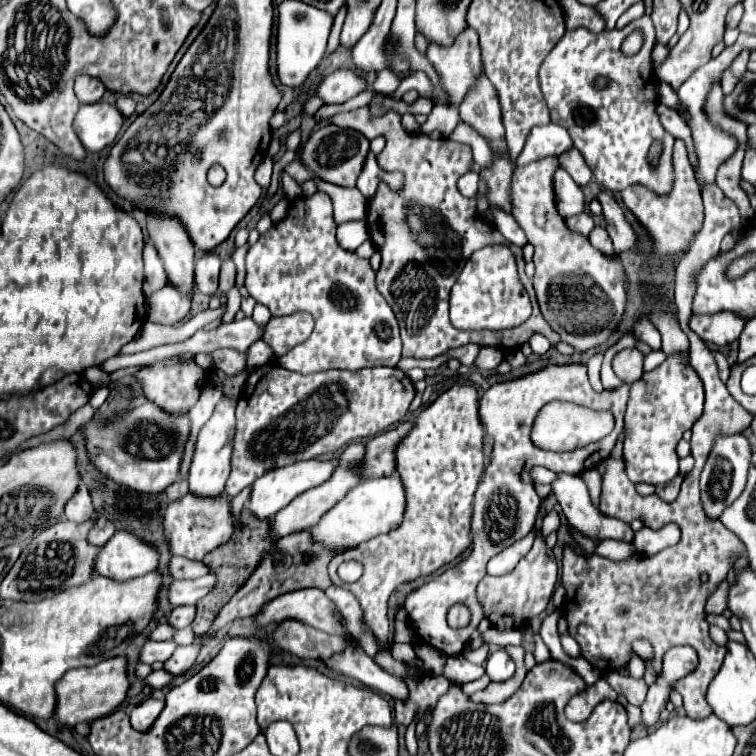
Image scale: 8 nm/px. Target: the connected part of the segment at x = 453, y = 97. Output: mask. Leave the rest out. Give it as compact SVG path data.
M467 27L449 47L437 47L435 43L429 43L427 59L437 69L449 103L461 103L475 77L483 71L477 31Z

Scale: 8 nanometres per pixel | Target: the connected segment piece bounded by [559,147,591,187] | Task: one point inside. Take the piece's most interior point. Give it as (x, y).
(572, 162)

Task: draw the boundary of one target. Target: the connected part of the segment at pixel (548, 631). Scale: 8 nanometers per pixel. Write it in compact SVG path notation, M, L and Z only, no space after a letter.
M555 609L553 613L549 613L539 629L539 635L543 639L543 643L549 647L549 651L553 653L553 657L561 657L561 643L559 643L559 633L557 633L557 623L559 623L559 609Z

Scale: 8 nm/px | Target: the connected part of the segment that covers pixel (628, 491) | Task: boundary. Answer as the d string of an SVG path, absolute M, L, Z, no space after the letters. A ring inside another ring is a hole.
M715 183L713 187L709 185L701 195L705 205L705 221L691 249L679 261L677 273L675 273L675 305L679 311L679 325L683 333L689 337L691 365L693 369L697 369L697 375L705 387L705 409L699 421L691 429L693 431L691 455L695 457L695 467L689 475L684 477L679 497L673 503L663 503L657 495L649 495L649 497L639 495L635 491L635 485L629 481L625 473L623 461L609 457L605 460L605 474L600 496L600 511L604 515L618 518L626 523L629 523L629 516L640 516L644 524L651 529L661 529L667 523L677 523L681 529L681 539L677 545L667 547L655 555L635 553L623 561L611 561L597 553L591 555L587 561L583 555L575 553L573 549L565 549L563 575L561 575L561 583L565 587L563 613L569 625L569 635L579 643L583 657L591 661L591 665L599 667L601 673L627 667L631 661L633 643L637 639L647 639L653 645L653 657L647 663L649 665L653 663L653 669L657 675L661 673L661 659L665 651L669 651L671 647L691 645L697 649L699 669L685 675L673 685L673 689L679 691L683 697L685 715L689 715L691 719L705 719L713 713L709 703L705 703L705 691L711 679L721 669L723 657L727 653L725 647L715 645L713 639L709 637L705 603L711 597L711 593L727 579L727 573L733 567L733 563L741 555L745 555L745 543L741 543L741 539L737 539L737 535L725 529L719 521L707 517L701 503L700 475L705 459L709 457L709 451L713 449L713 439L717 439L717 435L739 435L753 421L753 415L729 395L725 383L719 379L717 365L711 351L689 329L691 299L695 291L695 285L693 285L695 273L705 265L707 259L719 253L723 235L741 227L741 215L737 205L731 199L727 199ZM701 573L709 575L707 583L701 583L699 579Z

